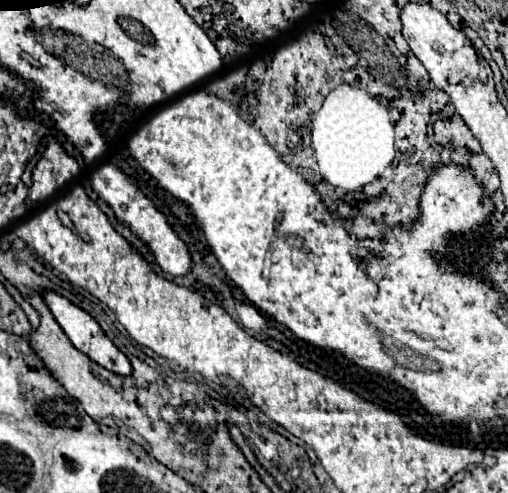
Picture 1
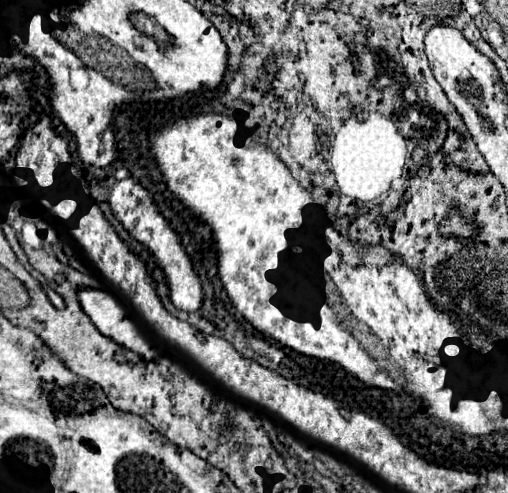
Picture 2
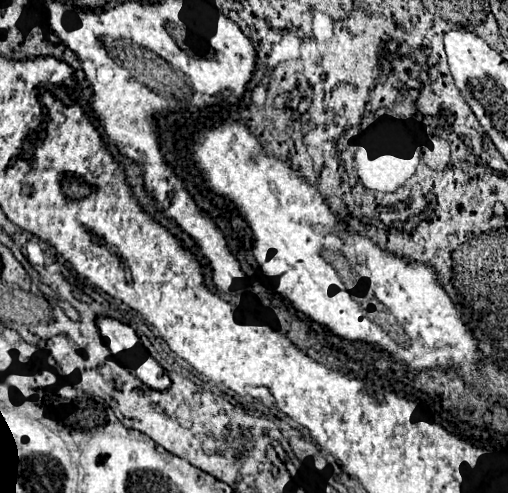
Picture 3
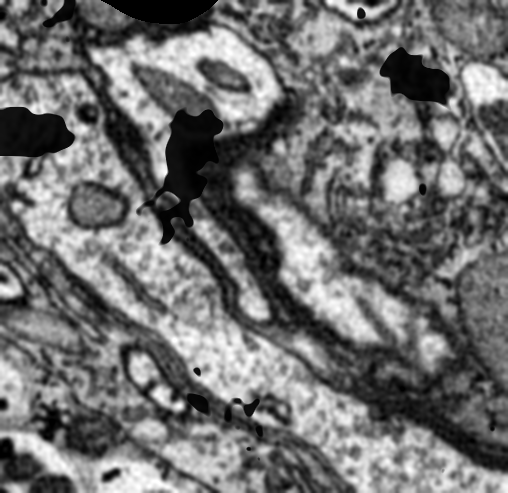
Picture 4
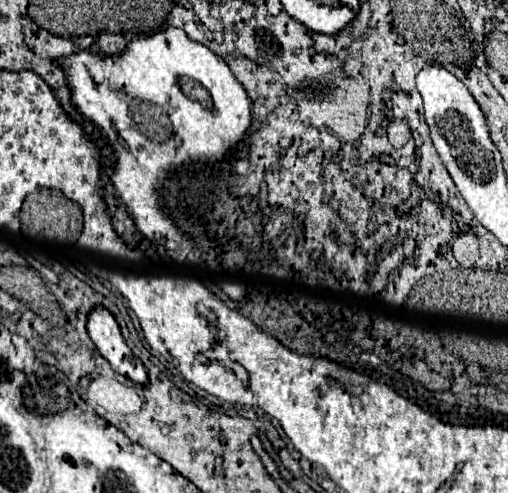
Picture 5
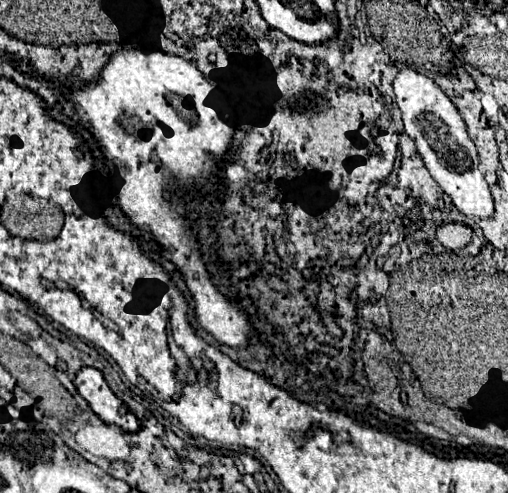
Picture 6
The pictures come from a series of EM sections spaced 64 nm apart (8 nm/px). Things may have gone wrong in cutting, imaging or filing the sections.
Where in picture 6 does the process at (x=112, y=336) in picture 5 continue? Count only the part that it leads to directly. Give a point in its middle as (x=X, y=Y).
(x=90, y=382)

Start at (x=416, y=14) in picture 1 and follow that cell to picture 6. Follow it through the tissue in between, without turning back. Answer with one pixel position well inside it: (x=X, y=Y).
(x=442, y=140)

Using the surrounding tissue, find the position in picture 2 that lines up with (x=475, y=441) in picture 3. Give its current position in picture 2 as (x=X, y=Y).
(x=445, y=456)

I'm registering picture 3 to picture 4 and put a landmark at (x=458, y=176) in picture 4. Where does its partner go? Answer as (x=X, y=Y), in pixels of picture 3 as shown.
(x=443, y=150)

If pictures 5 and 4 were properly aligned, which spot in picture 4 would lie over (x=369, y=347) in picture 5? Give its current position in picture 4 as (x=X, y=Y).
(x=414, y=389)

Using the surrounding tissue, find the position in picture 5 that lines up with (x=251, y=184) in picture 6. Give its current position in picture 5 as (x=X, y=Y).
(x=272, y=181)

